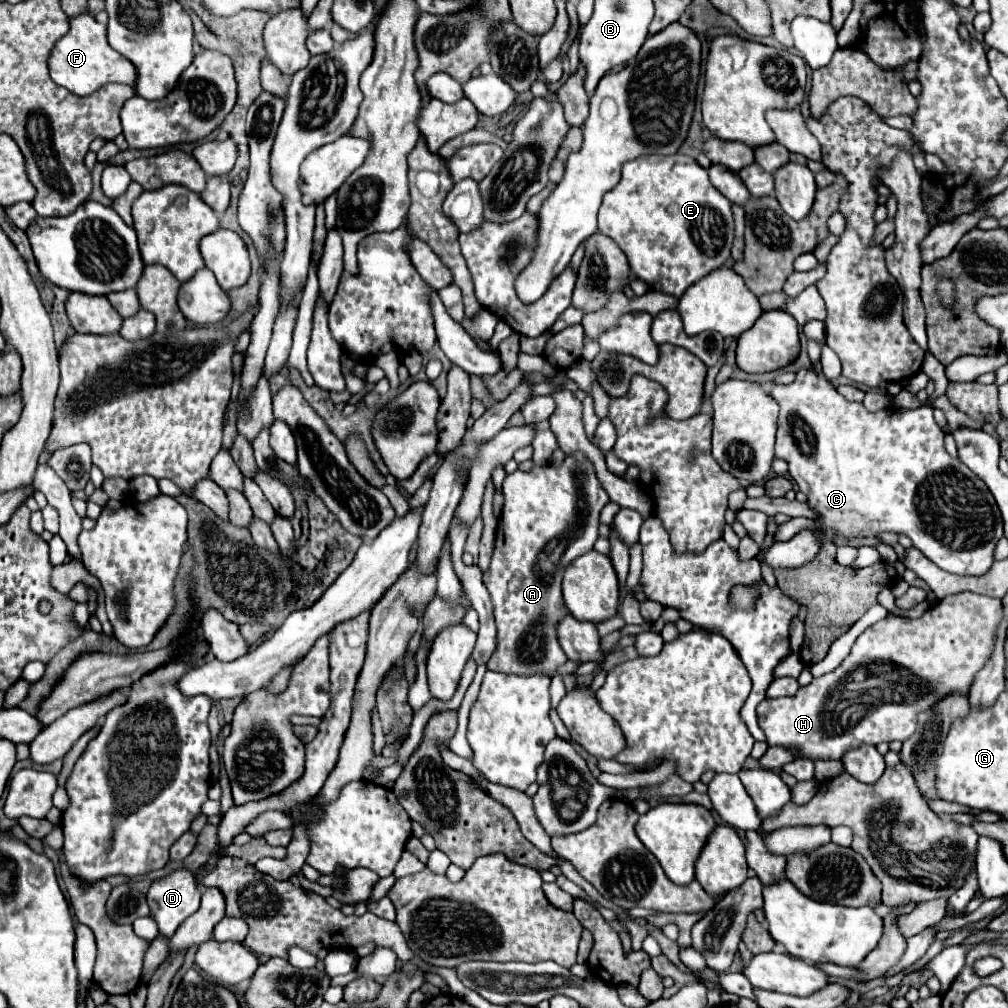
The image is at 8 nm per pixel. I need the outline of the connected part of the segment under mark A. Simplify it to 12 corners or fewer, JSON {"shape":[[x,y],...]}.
{"shape":[[582,452],[504,480],[488,668],[554,674],[562,574],[610,502]]}

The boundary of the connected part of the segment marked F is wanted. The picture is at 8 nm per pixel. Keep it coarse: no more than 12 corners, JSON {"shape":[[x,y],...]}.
{"shape":[[88,12],[48,58],[50,78],[78,96],[134,86],[134,64]]}

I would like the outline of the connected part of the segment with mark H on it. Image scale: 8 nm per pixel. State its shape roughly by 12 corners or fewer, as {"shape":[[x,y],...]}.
{"shape":[[962,592],[866,628],[766,698],[770,746],[840,760],[968,690],[1002,602]]}

